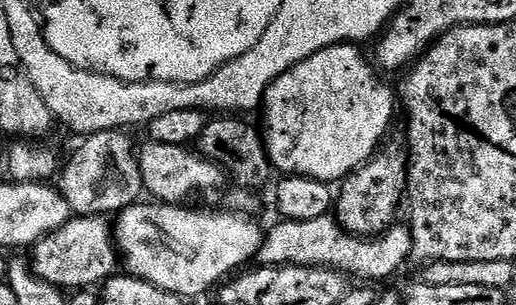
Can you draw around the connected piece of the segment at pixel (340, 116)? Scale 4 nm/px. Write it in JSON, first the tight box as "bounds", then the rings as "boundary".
{"bounds":[263,43,395,183],"boundary":[[[353,43],[332,45],[303,59],[303,63],[291,67],[291,71],[279,75],[279,79],[271,83],[263,102],[263,136],[265,150],[269,153],[269,164],[278,174],[310,177],[326,183],[340,182],[360,165],[367,164],[390,136],[393,101],[395,105],[394,86],[392,89],[384,81],[384,76],[377,77],[378,70],[374,62],[370,58],[369,62],[357,49],[360,48]]]}

